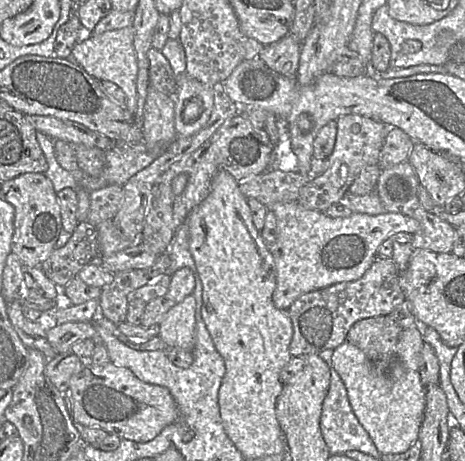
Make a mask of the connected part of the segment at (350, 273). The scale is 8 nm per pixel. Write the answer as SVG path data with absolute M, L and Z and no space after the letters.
M295 202L275 203L268 210L272 211L277 219L277 240L271 249L276 267L273 303L277 309L283 311L288 311L292 303L305 293L360 279L371 266L378 248L386 239L399 232L415 234L421 229L416 219L396 212L384 212L379 215L353 213L345 218L332 218Z

